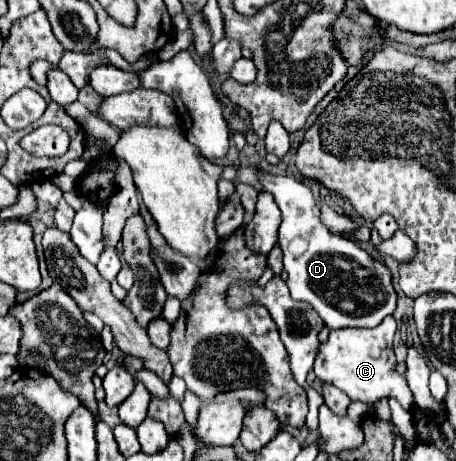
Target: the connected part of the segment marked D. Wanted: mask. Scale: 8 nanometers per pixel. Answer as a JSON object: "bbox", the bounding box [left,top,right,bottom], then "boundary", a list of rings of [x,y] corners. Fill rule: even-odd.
{"bbox":[255,167,397,329],"boundary":[[[261,167],[255,173],[261,181],[261,191],[273,195],[283,215],[278,244],[283,251],[285,271],[289,273],[287,287],[291,297],[307,301],[329,329],[377,327],[387,315],[393,315],[397,293],[391,285],[389,269],[355,241],[333,233],[321,221],[321,207],[307,185],[293,177],[271,175]],[[373,267],[375,271],[371,271]]]}

